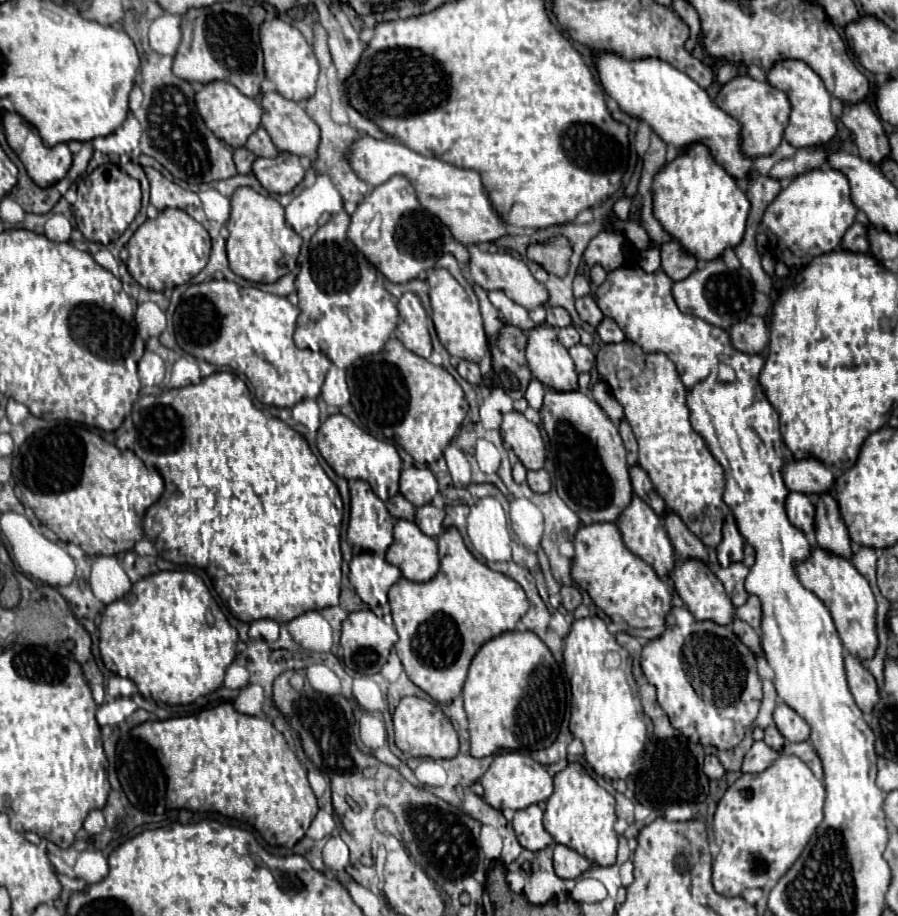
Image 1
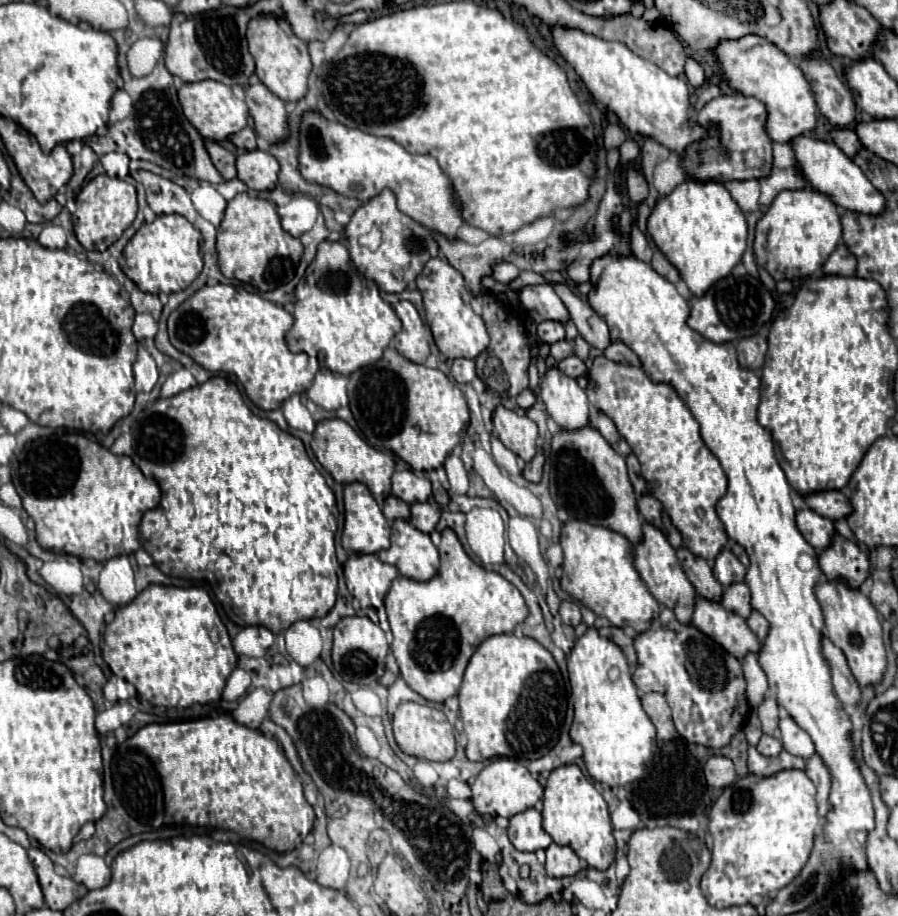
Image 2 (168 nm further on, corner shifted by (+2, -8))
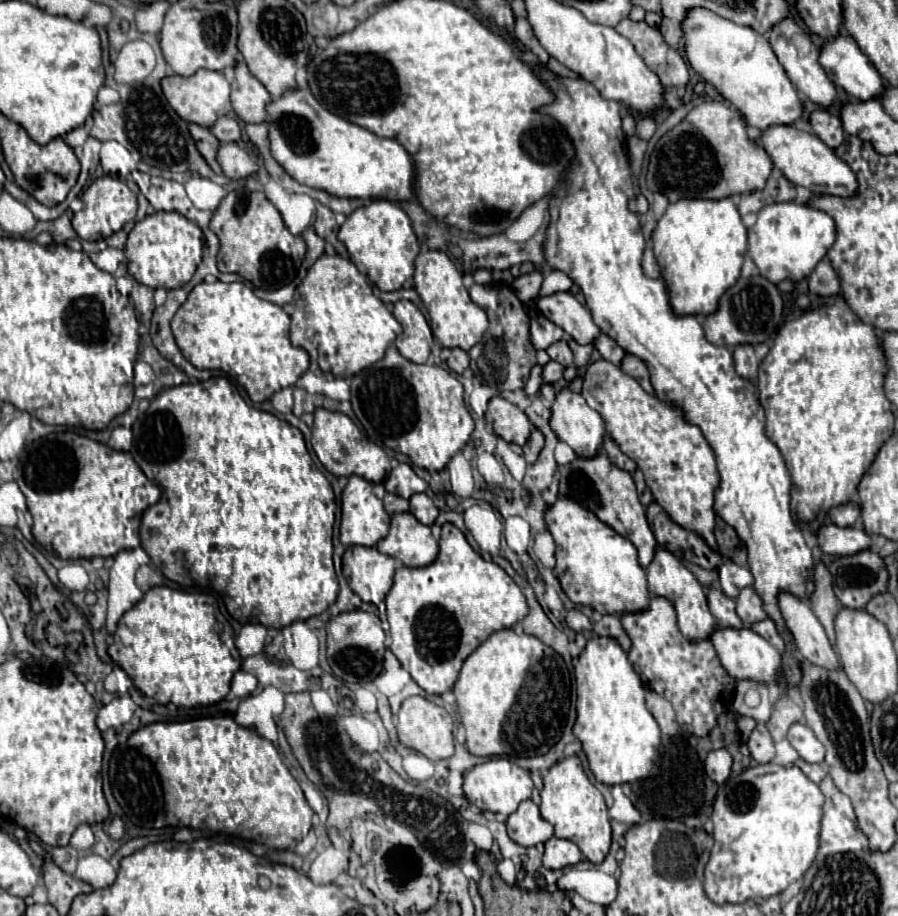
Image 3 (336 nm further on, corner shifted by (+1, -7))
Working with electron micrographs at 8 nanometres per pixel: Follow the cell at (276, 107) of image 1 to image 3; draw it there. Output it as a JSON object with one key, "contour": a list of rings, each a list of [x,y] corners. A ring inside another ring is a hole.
{"contour":[[[237,60],[235,80],[231,84],[231,104],[237,118],[251,124],[263,122],[267,116],[265,112],[267,100],[271,100],[267,88],[263,88],[263,84],[259,84],[259,80],[255,80],[249,74],[247,64],[243,60]]]}

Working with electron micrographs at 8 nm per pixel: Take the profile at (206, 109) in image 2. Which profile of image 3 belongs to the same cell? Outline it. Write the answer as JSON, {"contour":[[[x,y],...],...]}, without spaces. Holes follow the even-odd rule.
{"contour":[[[197,70],[193,76],[183,78],[183,76],[165,76],[161,80],[163,94],[171,108],[187,122],[195,122],[199,126],[213,126],[219,116],[225,116],[231,112],[231,100],[229,100],[229,82],[225,80],[222,72],[215,70]]]}

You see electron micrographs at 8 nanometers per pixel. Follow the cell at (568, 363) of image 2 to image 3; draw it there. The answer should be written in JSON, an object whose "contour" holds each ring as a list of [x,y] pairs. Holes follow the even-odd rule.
{"contour":[[[553,360],[547,362],[547,364],[543,366],[541,378],[543,378],[543,384],[553,384],[553,382],[561,380],[561,378],[563,378],[563,366],[557,364],[557,362],[553,362]]]}

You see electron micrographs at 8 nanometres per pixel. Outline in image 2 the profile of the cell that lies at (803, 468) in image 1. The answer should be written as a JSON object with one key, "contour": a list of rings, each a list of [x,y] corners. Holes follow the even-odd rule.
{"contour":[[[814,491],[814,493],[804,495],[804,501],[818,515],[832,519],[832,521],[846,517],[852,511],[850,501],[844,495],[844,491]]]}

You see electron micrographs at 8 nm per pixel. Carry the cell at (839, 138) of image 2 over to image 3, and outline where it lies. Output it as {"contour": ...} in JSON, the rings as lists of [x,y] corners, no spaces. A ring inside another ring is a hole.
{"contour":[[[819,108],[819,110],[813,110],[811,116],[809,116],[809,122],[811,122],[811,128],[815,132],[815,136],[825,142],[829,148],[837,148],[841,142],[843,142],[843,126],[841,126],[841,120],[837,116],[833,116],[831,112]]]}

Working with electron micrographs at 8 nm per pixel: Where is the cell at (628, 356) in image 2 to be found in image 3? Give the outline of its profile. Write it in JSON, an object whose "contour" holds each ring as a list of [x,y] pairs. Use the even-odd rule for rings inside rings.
{"contour":[[[627,354],[627,358],[625,358],[625,360],[623,360],[623,364],[621,364],[621,370],[623,370],[623,372],[627,372],[631,378],[635,378],[635,380],[641,384],[641,388],[643,388],[645,392],[653,394],[653,386],[651,386],[651,382],[649,382],[647,366],[645,366],[639,358],[635,358],[635,356]]]}

